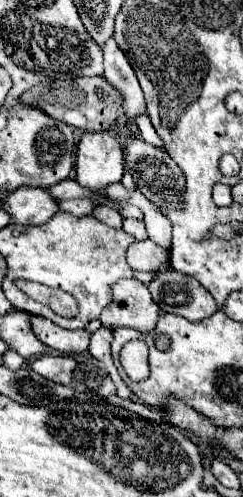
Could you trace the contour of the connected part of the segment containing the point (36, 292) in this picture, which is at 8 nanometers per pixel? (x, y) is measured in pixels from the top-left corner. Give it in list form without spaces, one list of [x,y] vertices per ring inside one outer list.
[[[16,280],[16,286],[23,290],[27,296],[31,296],[33,300],[49,306],[53,312],[57,312],[63,318],[75,318],[77,316],[77,300],[63,292],[63,290],[55,290],[37,282],[29,282],[29,280]]]

